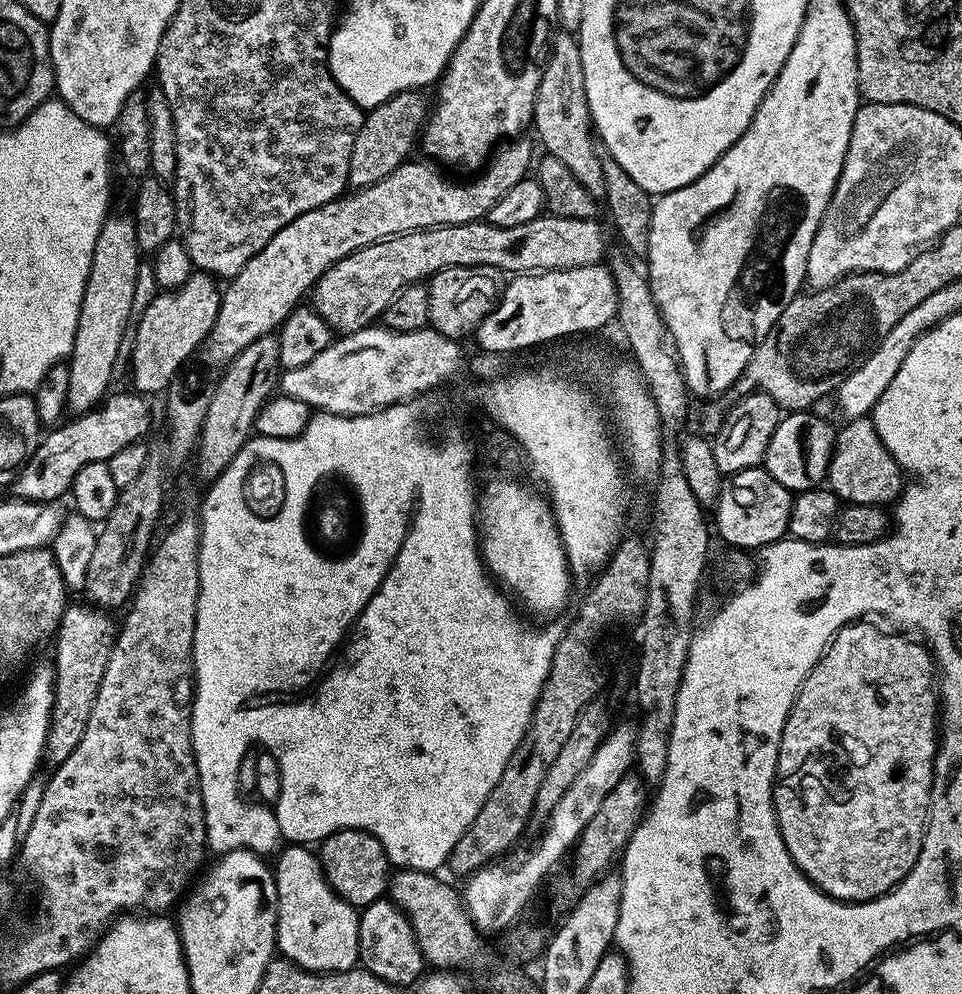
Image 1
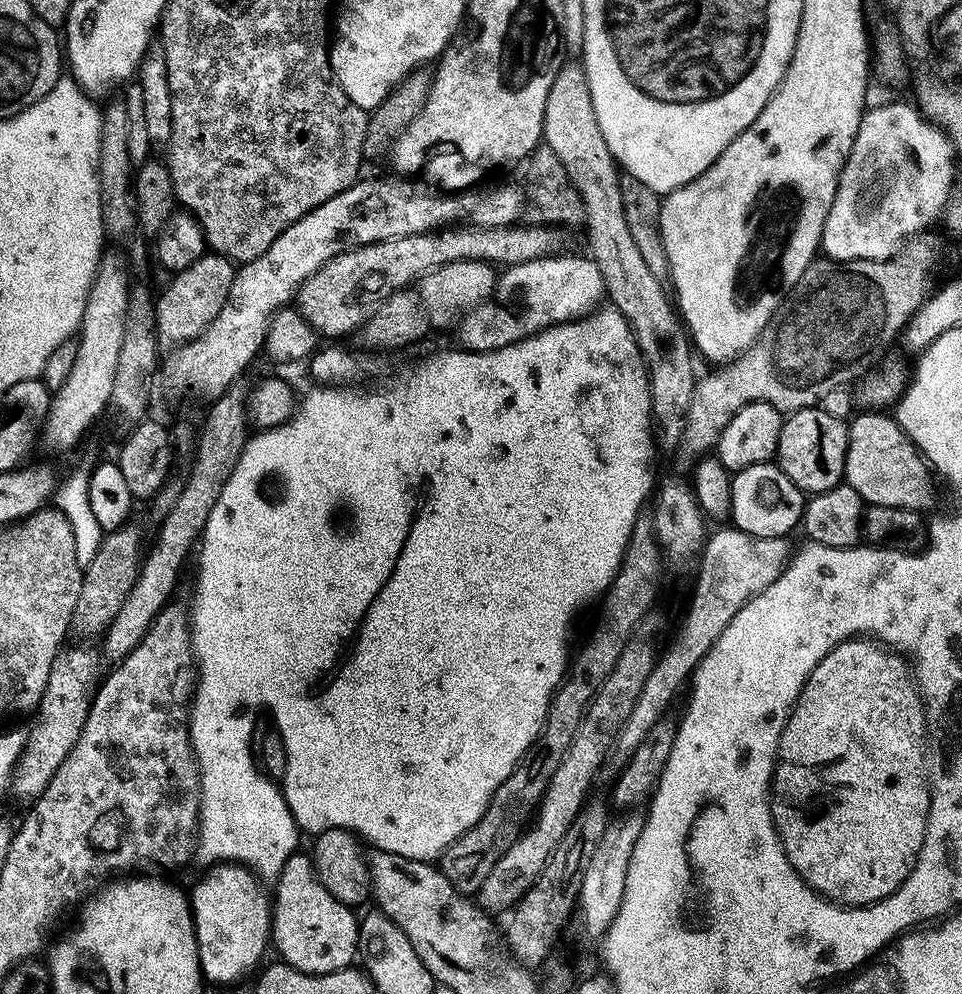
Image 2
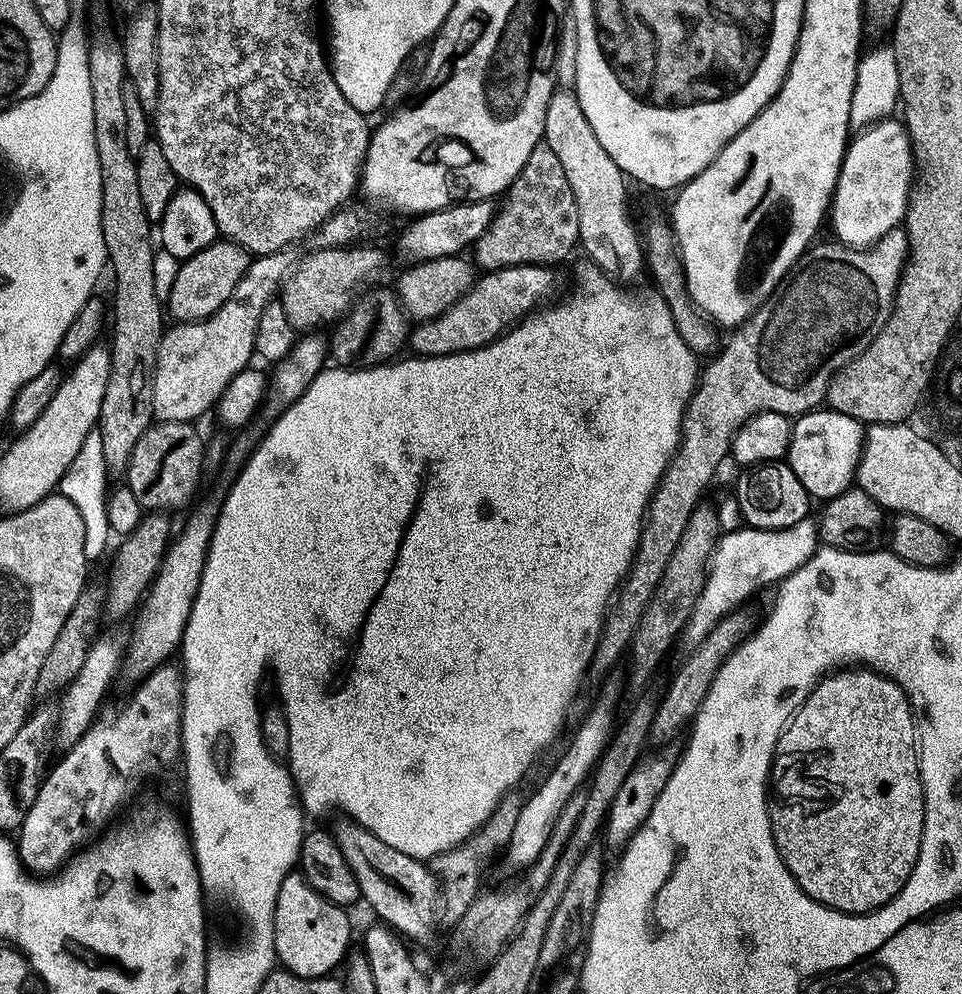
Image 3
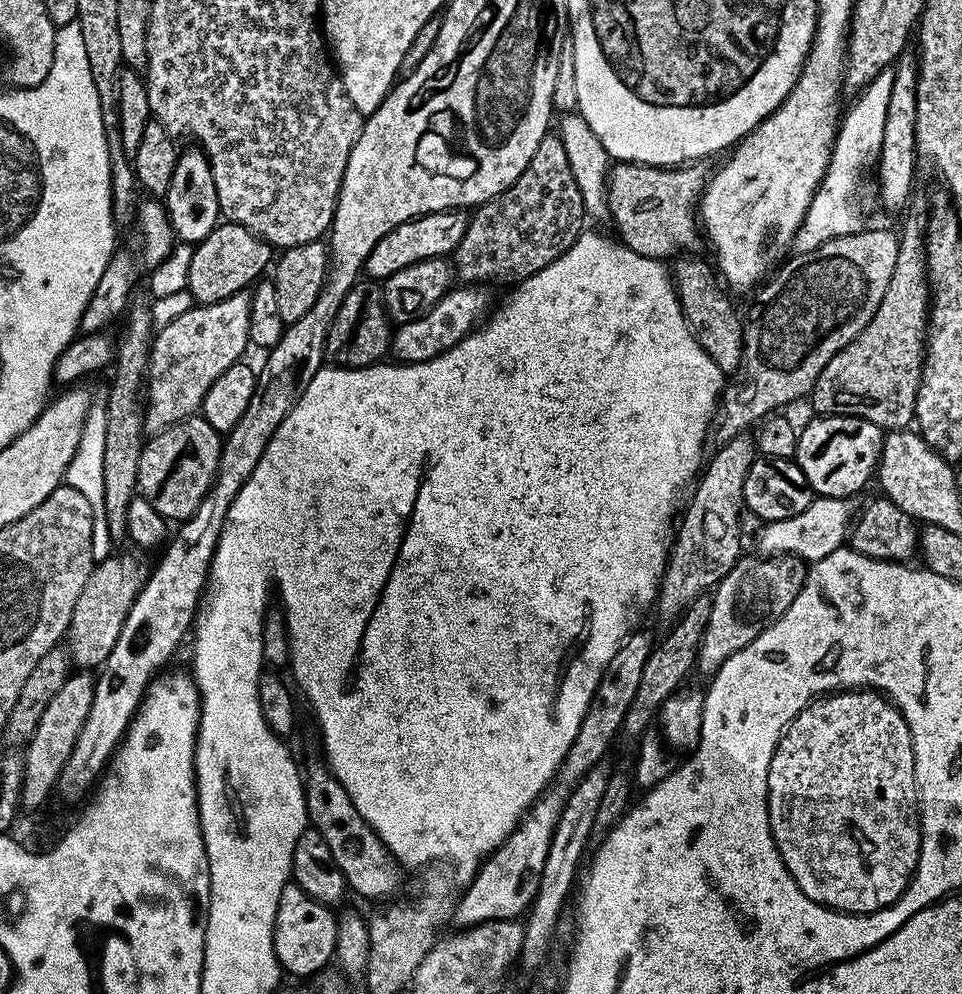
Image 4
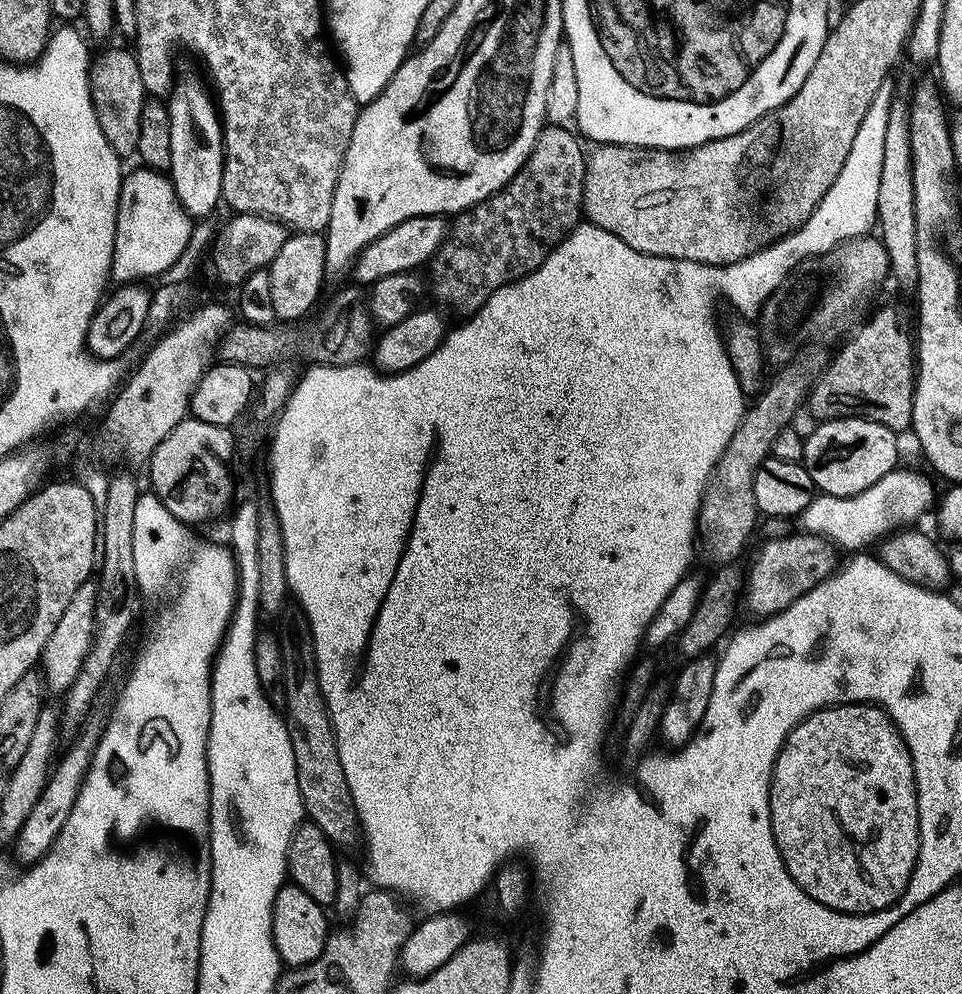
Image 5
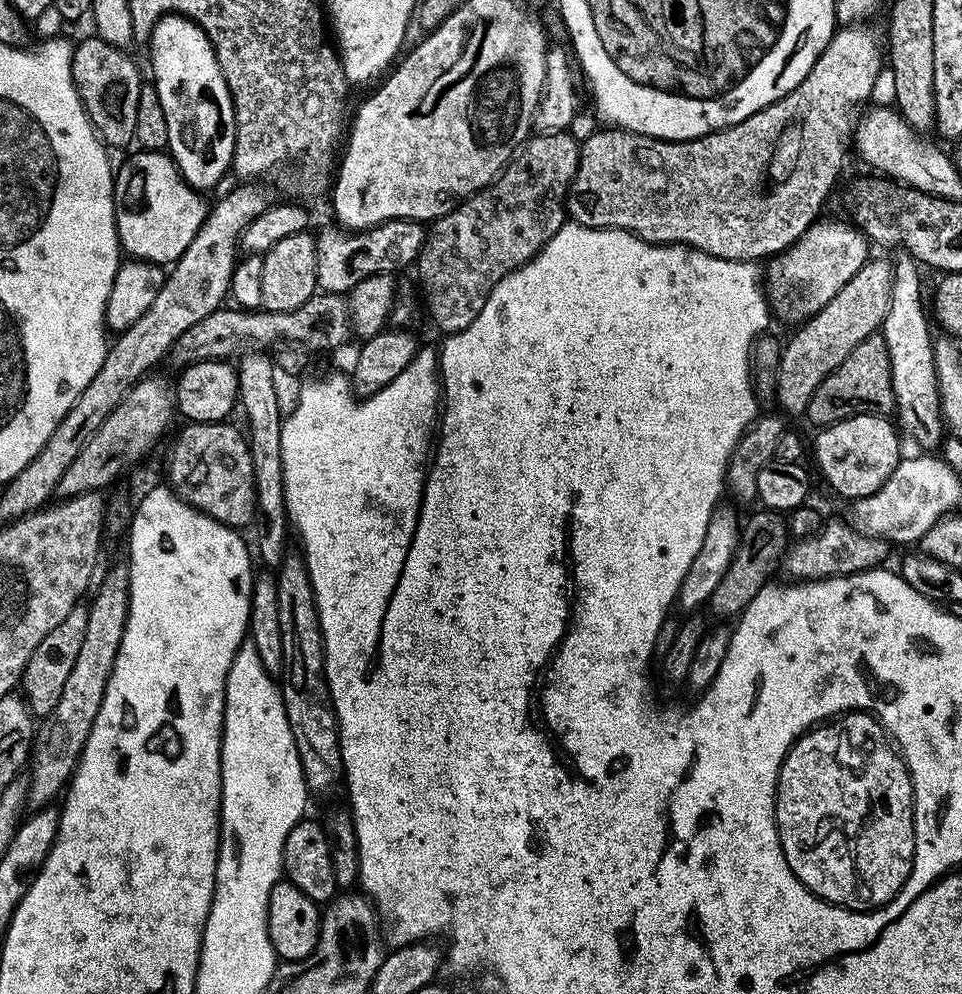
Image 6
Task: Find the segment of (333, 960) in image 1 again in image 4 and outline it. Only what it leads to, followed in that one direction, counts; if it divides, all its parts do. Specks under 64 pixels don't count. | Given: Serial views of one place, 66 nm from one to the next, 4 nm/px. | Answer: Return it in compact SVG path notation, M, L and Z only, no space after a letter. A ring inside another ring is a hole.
M296 883L287 884L282 890L282 898L278 898L274 926L274 950L281 969L292 976L315 977L323 973L333 963L336 954L336 928L337 913L329 905L319 904Z

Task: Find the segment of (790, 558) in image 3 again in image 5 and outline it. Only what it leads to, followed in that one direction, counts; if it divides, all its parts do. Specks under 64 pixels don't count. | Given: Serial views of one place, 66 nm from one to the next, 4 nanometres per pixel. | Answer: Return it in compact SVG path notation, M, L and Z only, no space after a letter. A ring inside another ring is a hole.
M902 466L897 467L890 474L886 474L886 478L874 482L874 486L862 490L862 494L854 494L853 496L813 495L810 506L806 506L806 510L798 517L798 523L801 524L799 527L805 533L812 533L828 540L837 549L856 548L852 550L860 550L863 549L860 548L863 544L873 543L872 545L875 545L901 526L915 525L916 519L932 504L932 484L926 477L919 476L916 472L906 472L902 468Z

